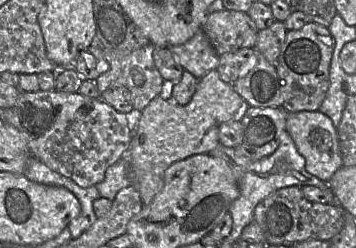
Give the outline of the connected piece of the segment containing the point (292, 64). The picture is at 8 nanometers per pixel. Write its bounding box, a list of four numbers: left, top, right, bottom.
[276,22,335,113]

